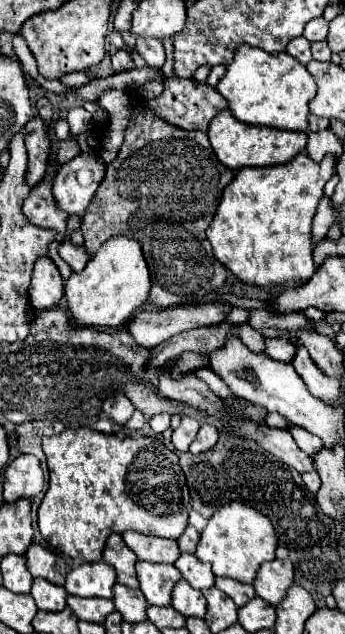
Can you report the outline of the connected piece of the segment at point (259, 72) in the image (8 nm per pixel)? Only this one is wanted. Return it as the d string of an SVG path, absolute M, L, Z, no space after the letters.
M252 46L238 48L216 90L228 100L230 112L246 124L278 130L308 130L308 104L316 96L316 82L308 68L288 52L268 54Z

